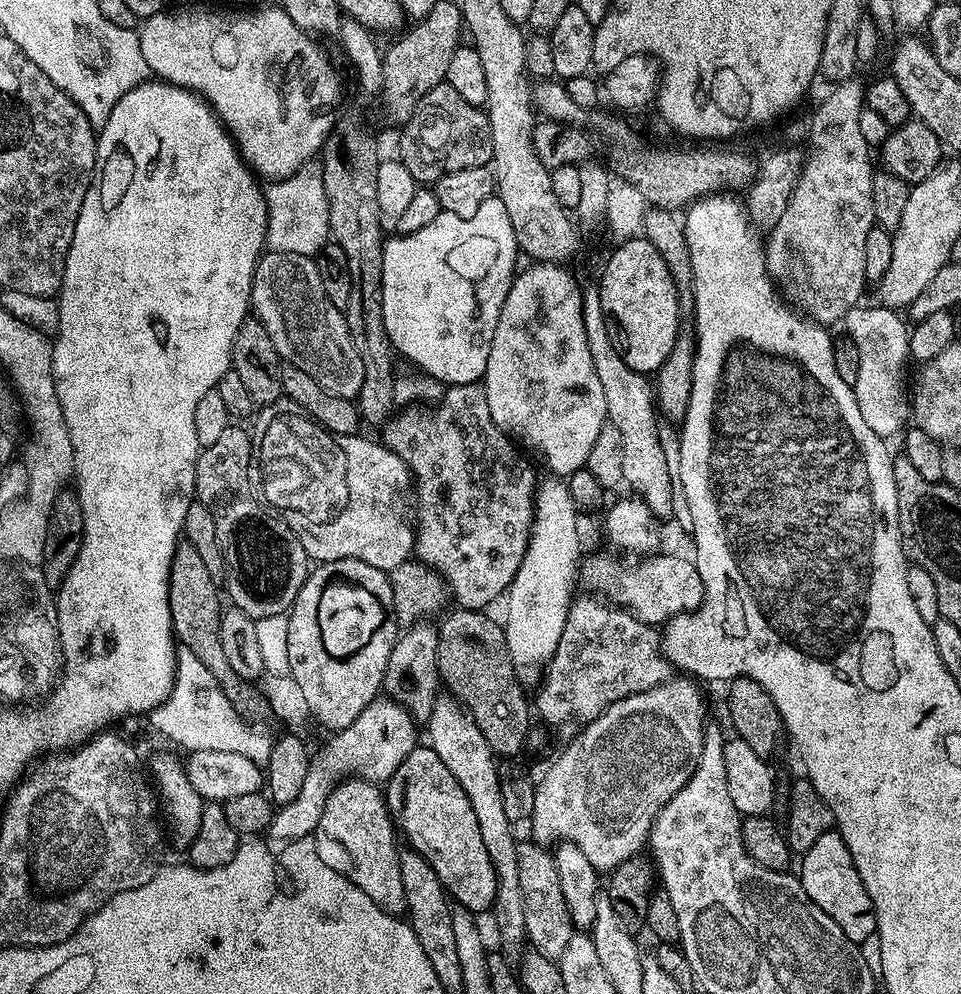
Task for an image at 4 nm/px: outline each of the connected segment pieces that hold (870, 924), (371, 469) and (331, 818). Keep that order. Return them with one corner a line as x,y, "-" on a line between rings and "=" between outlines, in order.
833,830
822,834
810,850
803,852
801,860
804,861
800,864
798,879
806,894
810,894
810,902
814,902
818,910
826,910
826,914
842,926
842,934
846,934
850,942
863,945
864,940
873,939
876,936
874,902
870,902
870,894
866,894
862,874
858,874
858,866
854,866
854,858
840,833
=
357,434
354,436
334,436
334,447
338,448
338,452
340,452
342,458
344,458
344,482
346,482
346,502
344,502
344,506
342,506
342,510
338,512
336,518
348,518
346,524
348,524
348,528
350,528
350,532
342,532
342,530
340,530
340,534
338,534
338,540
342,540
342,558
354,558
355,560
361,560
362,562
370,562
370,566
374,566
383,572
390,573
398,566
402,566
406,561
413,559
416,546
416,533
410,520
410,525
408,525
408,520
404,517
404,500
400,497
407,488
408,491
410,488
410,473
408,467
404,465
402,458
398,458
398,454
394,454
389,448
384,447
383,443
376,441
375,444
374,441
367,440
367,438
364,437
364,434
=
349,778
341,780
330,798
326,798
314,839
318,858
322,858
330,870
338,870
338,874
354,882
358,890
370,894
374,906
392,916
400,916
406,909
406,894
402,890
395,835
394,816
388,811
385,793
368,780

